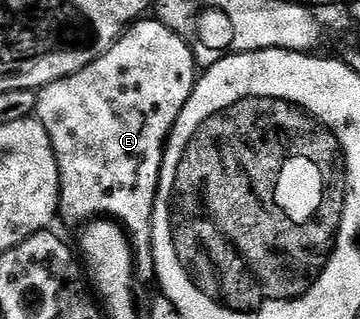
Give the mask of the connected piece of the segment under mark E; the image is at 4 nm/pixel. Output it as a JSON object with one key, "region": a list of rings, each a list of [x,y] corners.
{"region":[[[139,19],[127,28],[126,32],[114,42],[110,49],[103,49],[95,56],[88,67],[76,71],[76,75],[68,75],[59,81],[52,81],[49,85],[43,85],[37,90],[38,108],[36,116],[39,123],[48,131],[48,139],[52,143],[52,151],[56,155],[58,174],[60,175],[60,191],[58,192],[58,212],[61,220],[66,220],[70,225],[81,226],[83,223],[90,223],[98,218],[113,219],[120,223],[122,229],[132,238],[132,245],[135,250],[149,254],[152,249],[152,222],[154,220],[154,200],[158,194],[158,180],[162,170],[162,155],[166,152],[166,139],[170,136],[176,119],[188,103],[188,99],[194,90],[196,80],[196,62],[194,52],[188,47],[188,43],[180,35],[176,35],[163,21],[157,19]]]}

